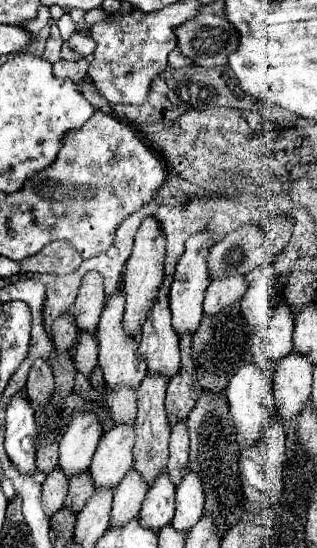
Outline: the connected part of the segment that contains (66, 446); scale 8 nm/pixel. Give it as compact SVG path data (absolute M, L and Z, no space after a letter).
M92 411L74 413L72 423L60 441L58 469L70 477L88 471L90 459L100 441L100 419Z

